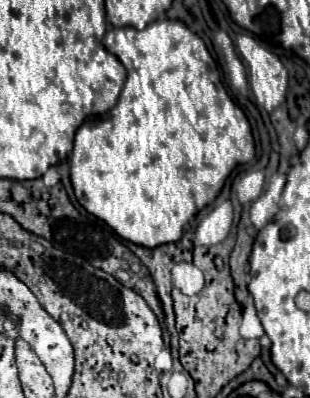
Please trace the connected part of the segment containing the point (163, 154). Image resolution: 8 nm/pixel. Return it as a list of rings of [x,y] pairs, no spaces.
[[[163,19],[163,21],[155,21],[155,23],[147,25],[143,31],[137,31],[133,27],[115,27],[105,33],[103,45],[107,47],[107,51],[117,55],[117,59],[125,65],[127,81],[125,81],[125,87],[119,95],[119,101],[115,103],[115,107],[111,111],[107,111],[101,117],[87,117],[85,123],[77,129],[74,136],[73,153],[71,153],[71,183],[75,189],[75,197],[91,215],[105,221],[119,237],[123,237],[131,243],[137,243],[143,247],[155,247],[155,245],[179,241],[183,235],[183,227],[189,223],[189,219],[197,211],[201,211],[205,205],[215,201],[215,197],[223,189],[229,173],[237,165],[249,163],[255,157],[255,139],[251,133],[251,125],[249,125],[245,113],[229,99],[229,95],[221,83],[217,63],[213,61],[211,55],[207,57],[207,47],[205,47],[203,39],[199,35],[195,35],[193,31],[189,31],[183,21]]]

